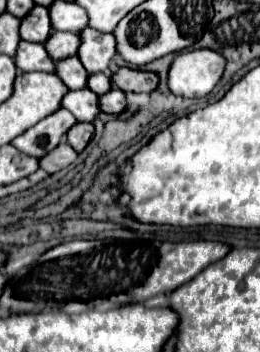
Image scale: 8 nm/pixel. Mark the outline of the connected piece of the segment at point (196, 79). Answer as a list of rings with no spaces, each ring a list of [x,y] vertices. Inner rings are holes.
[[[211,49],[181,51],[169,65],[169,91],[181,97],[205,97],[219,83],[225,59]]]

